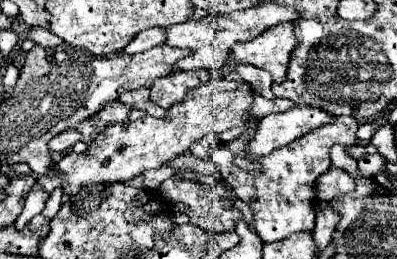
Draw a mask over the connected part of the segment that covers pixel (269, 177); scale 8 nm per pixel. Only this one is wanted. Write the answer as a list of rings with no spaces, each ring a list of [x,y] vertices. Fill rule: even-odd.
[[[335,117],[331,123],[317,127],[313,133],[307,133],[307,135],[299,137],[297,141],[281,147],[281,149],[275,149],[269,157],[261,159],[265,169],[253,181],[253,175],[235,167],[231,159],[237,157],[237,155],[241,157],[241,153],[245,153],[245,141],[251,139],[255,127],[257,127],[257,121],[249,119],[249,131],[243,133],[239,139],[231,141],[231,143],[213,147],[211,159],[219,165],[225,183],[229,183],[233,187],[235,195],[239,195],[239,199],[253,209],[253,223],[251,225],[255,227],[255,231],[263,239],[263,243],[279,241],[279,239],[283,239],[283,235],[293,235],[297,231],[311,233],[313,225],[315,225],[313,169],[311,167],[319,167],[319,175],[325,173],[331,167],[329,149],[333,145],[341,145],[341,143],[355,143],[355,135],[357,135],[357,129],[359,129],[357,119]]]

